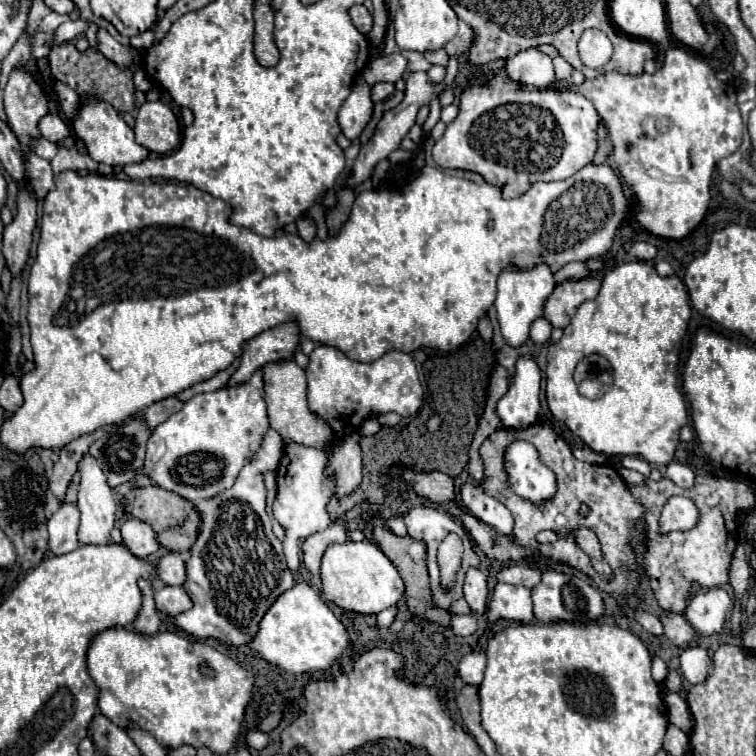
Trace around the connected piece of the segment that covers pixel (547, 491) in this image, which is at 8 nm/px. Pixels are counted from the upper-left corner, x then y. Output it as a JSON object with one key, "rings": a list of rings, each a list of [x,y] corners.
{"rings":[[[518,441],[506,449],[506,471],[512,489],[534,503],[548,499],[556,491],[554,473],[540,463],[534,445],[526,441]]]}

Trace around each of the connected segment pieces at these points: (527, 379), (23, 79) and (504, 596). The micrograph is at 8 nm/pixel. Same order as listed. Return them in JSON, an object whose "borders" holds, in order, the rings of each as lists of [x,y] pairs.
{"borders":[[[[520,355],[516,359],[516,371],[512,375],[508,393],[498,401],[498,415],[504,427],[522,431],[536,423],[540,409],[540,381],[542,373],[536,359],[528,355]]],[[[16,69],[4,91],[4,111],[8,125],[24,147],[24,153],[32,153],[32,143],[40,139],[38,123],[48,113],[48,101],[40,85],[24,71]]],[[[496,583],[486,615],[488,615],[490,623],[494,623],[498,619],[530,623],[534,619],[530,591],[526,587],[518,587],[518,585]]]]}

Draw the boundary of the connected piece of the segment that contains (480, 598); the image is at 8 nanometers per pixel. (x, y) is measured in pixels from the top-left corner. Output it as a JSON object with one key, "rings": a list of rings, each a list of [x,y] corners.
{"rings":[[[472,567],[466,573],[464,579],[464,599],[468,601],[470,609],[474,613],[484,613],[486,611],[486,603],[488,603],[488,585],[486,585],[486,575]]]}

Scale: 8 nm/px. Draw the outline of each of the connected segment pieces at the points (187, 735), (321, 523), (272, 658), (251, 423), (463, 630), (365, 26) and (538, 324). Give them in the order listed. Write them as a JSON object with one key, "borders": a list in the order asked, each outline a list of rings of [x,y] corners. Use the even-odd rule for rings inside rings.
{"borders":[[[[110,627],[110,629],[104,629],[102,633],[98,633],[96,637],[92,637],[92,641],[90,641],[90,647],[88,647],[88,673],[90,673],[90,677],[94,679],[94,683],[96,683],[96,689],[98,689],[98,707],[100,707],[100,711],[110,719],[110,721],[114,721],[118,727],[128,727],[128,725],[138,725],[138,727],[142,727],[142,729],[146,729],[148,733],[152,733],[154,737],[156,737],[156,741],[160,743],[160,745],[164,745],[164,747],[180,747],[182,743],[188,743],[188,745],[192,745],[192,747],[202,747],[202,745],[206,745],[206,747],[210,747],[214,753],[228,753],[230,749],[232,749],[232,745],[234,745],[234,741],[236,741],[236,737],[238,737],[238,733],[240,733],[240,723],[242,723],[242,717],[244,717],[244,709],[246,709],[246,705],[250,703],[250,699],[252,699],[252,685],[254,685],[254,677],[246,671],[246,669],[242,669],[236,661],[232,661],[232,659],[228,659],[226,655],[222,655],[222,653],[218,653],[216,649],[212,649],[210,645],[206,645],[204,641],[196,641],[196,639],[190,639],[186,633],[176,633],[176,631],[164,631],[164,633],[158,633],[158,635],[142,635],[142,633],[136,633],[136,631],[132,631],[132,629],[126,629],[126,627]],[[202,661],[206,661],[214,671],[216,671],[216,677],[214,679],[210,679],[210,677],[204,677],[204,675],[200,675],[200,671],[198,671],[198,665],[202,663]]],[[[292,443],[292,445],[284,447],[284,457],[276,471],[278,493],[276,493],[276,501],[274,501],[274,517],[286,529],[284,555],[286,555],[286,563],[288,563],[290,571],[300,569],[300,545],[298,543],[302,539],[306,539],[308,535],[322,531],[330,523],[326,505],[332,497],[332,485],[324,481],[324,473],[322,473],[324,465],[326,465],[324,451]]],[[[302,581],[282,593],[268,609],[268,613],[260,621],[260,631],[250,647],[254,647],[268,663],[298,675],[332,667],[334,661],[346,651],[348,641],[350,637],[344,623],[320,599],[318,591]]],[[[258,369],[240,385],[194,395],[178,413],[160,423],[148,441],[144,475],[154,485],[192,503],[232,487],[240,469],[258,449],[262,435],[268,429],[262,373],[264,371]]],[[[454,615],[452,617],[452,631],[460,637],[468,637],[476,631],[476,619],[474,615]]],[[[354,5],[350,9],[350,17],[352,17],[352,23],[356,25],[356,29],[362,35],[368,35],[370,33],[370,29],[372,29],[372,15],[368,13],[368,9],[364,5]]],[[[536,319],[530,327],[530,339],[534,343],[546,343],[550,339],[550,333],[552,333],[552,325],[546,321],[546,319]]]]}

